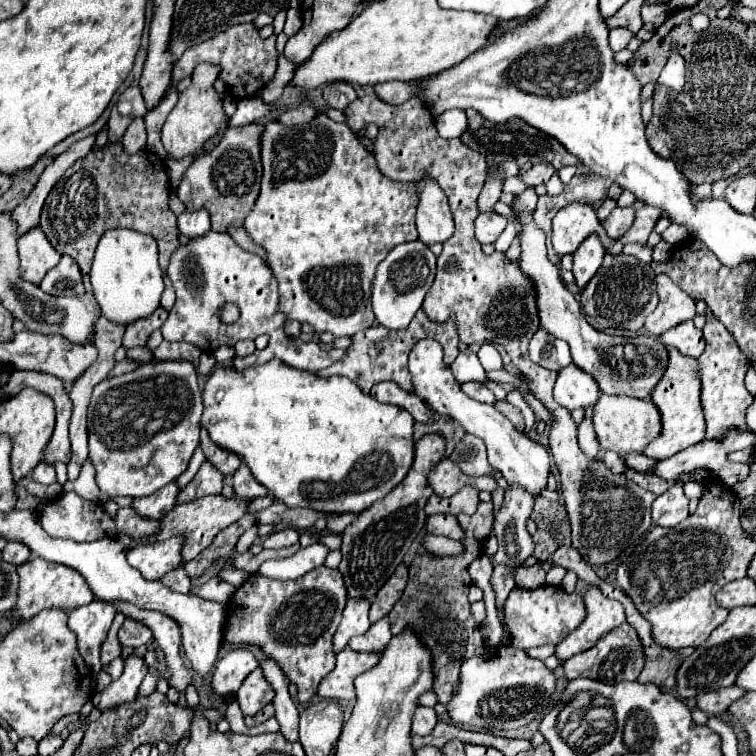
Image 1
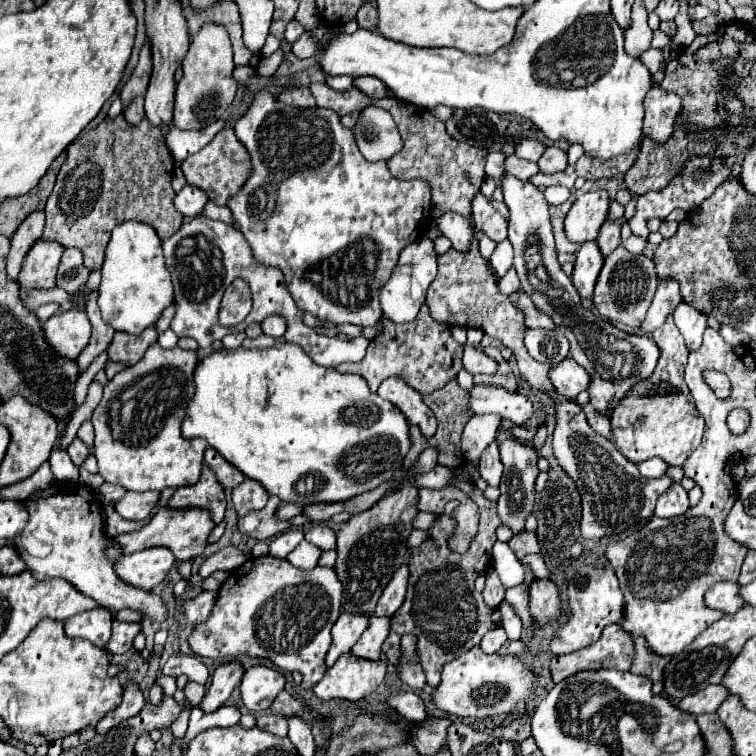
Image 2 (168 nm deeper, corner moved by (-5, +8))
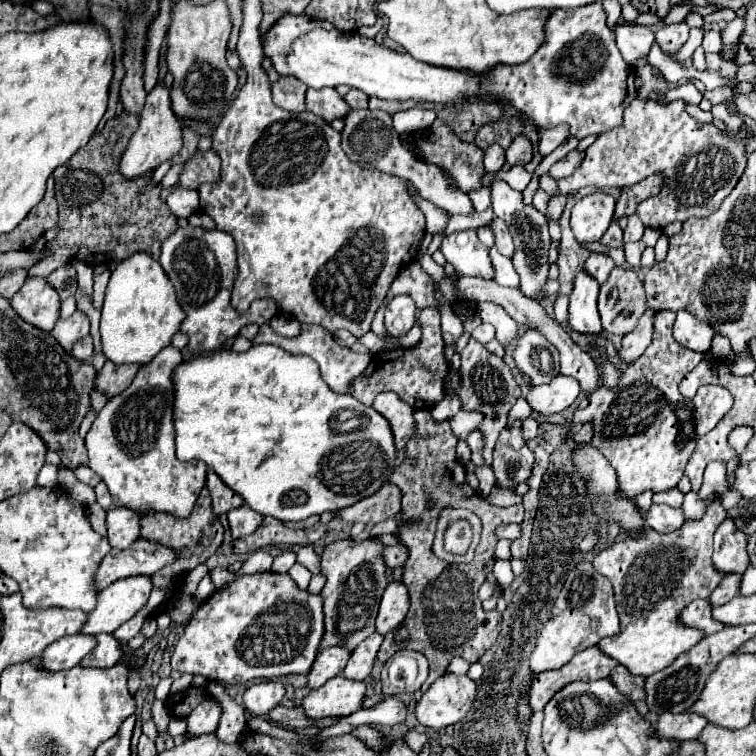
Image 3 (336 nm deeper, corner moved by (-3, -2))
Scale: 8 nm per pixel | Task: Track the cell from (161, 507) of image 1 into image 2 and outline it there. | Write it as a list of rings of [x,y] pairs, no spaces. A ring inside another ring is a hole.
[[[125,492],[121,500],[117,500],[115,510],[123,520],[145,520],[155,506],[159,492]]]

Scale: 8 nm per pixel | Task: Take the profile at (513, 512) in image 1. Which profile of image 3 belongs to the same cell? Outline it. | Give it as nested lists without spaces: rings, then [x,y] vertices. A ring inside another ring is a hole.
[[[519,420],[513,422],[503,430],[499,436],[499,442],[493,450],[493,464],[491,464],[497,484],[501,488],[513,490],[521,482],[527,482],[533,470],[533,452],[527,448],[521,430]]]

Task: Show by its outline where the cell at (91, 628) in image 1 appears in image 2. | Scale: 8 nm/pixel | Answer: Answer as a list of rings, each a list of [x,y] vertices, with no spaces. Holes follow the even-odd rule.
[[[105,608],[81,612],[65,620],[65,634],[69,638],[85,638],[97,648],[105,648],[111,636],[111,614]]]

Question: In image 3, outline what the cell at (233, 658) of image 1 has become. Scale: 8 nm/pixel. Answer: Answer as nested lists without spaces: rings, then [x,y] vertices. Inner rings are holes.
[[[209,696],[199,706],[195,706],[193,712],[187,716],[189,734],[201,736],[201,734],[215,732],[217,724],[219,724],[219,718],[221,718],[221,704],[219,704],[219,700]]]

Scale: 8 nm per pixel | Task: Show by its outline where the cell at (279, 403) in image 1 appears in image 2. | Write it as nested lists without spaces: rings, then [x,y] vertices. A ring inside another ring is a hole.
[[[275,344],[271,348],[237,348],[237,350],[219,350],[203,360],[199,360],[195,368],[195,394],[189,402],[187,416],[181,424],[181,434],[191,438],[203,438],[211,448],[215,448],[229,464],[233,464],[237,470],[241,470],[247,478],[259,482],[269,494],[277,496],[283,502],[293,504],[313,504],[313,502],[339,502],[349,500],[357,494],[363,494],[365,490],[373,490],[379,484],[393,478],[393,470],[397,466],[397,472],[401,470],[403,458],[409,452],[409,422],[405,416],[401,416],[401,410],[387,400],[381,400],[377,394],[373,394],[367,386],[367,382],[361,376],[355,374],[339,374],[333,368],[323,368],[313,364],[313,360],[303,352],[297,344]]]

